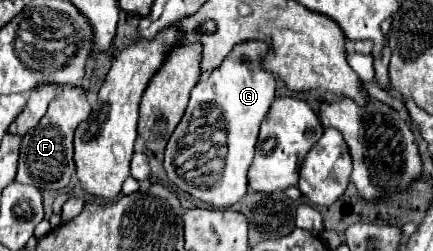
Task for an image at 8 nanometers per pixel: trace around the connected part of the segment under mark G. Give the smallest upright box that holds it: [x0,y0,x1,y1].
[171,40,275,208]

